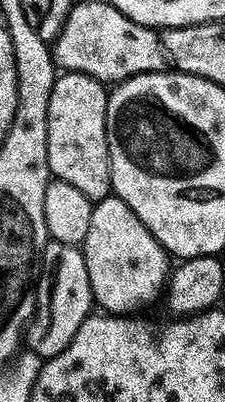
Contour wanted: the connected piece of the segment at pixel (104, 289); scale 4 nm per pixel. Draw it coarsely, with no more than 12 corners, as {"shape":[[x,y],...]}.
{"shape":[[115,195],[83,252],[96,308],[155,304],[170,254]]}

